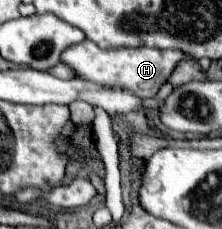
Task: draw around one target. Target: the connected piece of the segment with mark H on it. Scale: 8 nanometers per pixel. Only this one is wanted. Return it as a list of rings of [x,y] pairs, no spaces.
[[[82,41],[78,45],[68,47],[62,53],[62,61],[66,61],[80,79],[90,79],[100,85],[126,85],[126,89],[134,89],[142,93],[142,97],[154,97],[158,89],[168,81],[174,69],[182,61],[194,59],[192,55],[180,49],[150,49],[150,47],[118,47],[118,49],[100,49],[92,41]]]

